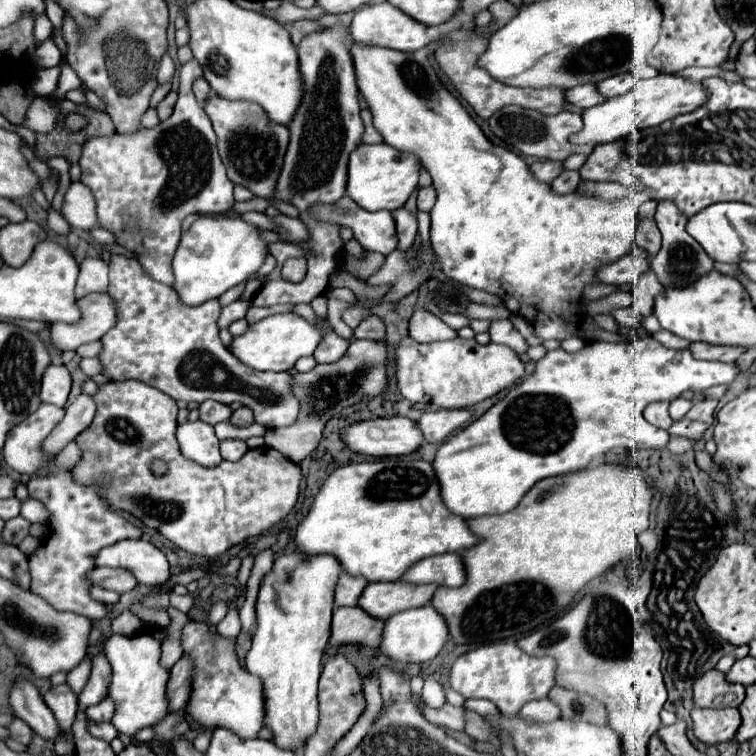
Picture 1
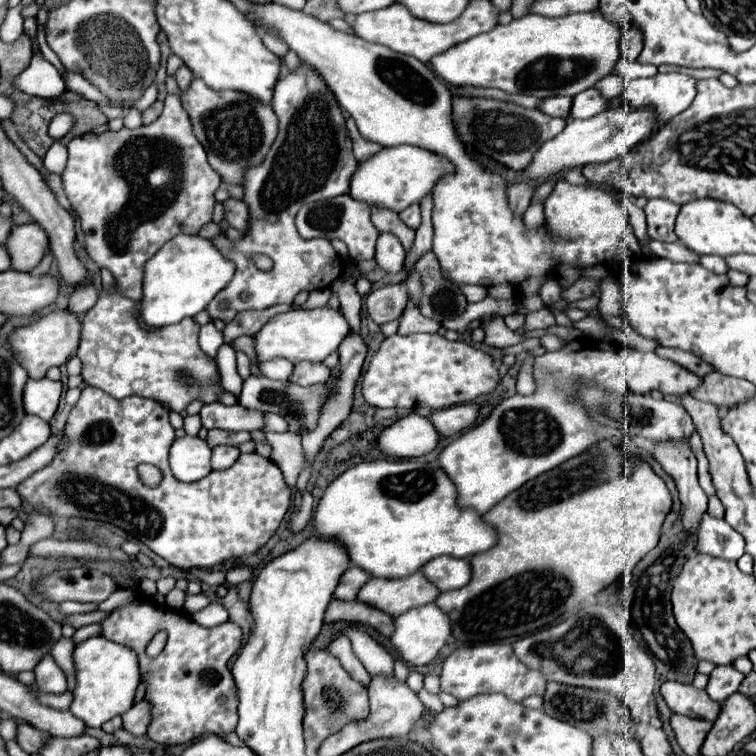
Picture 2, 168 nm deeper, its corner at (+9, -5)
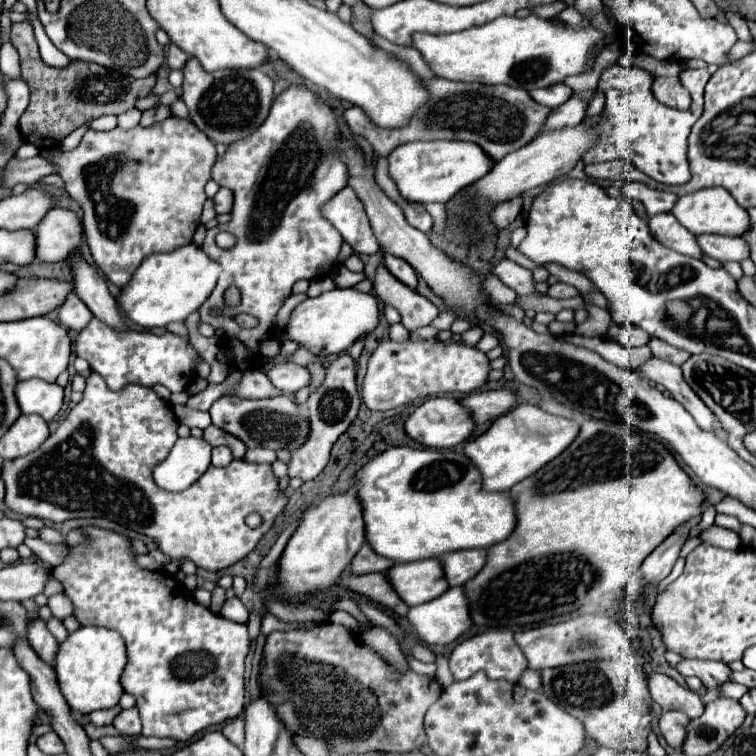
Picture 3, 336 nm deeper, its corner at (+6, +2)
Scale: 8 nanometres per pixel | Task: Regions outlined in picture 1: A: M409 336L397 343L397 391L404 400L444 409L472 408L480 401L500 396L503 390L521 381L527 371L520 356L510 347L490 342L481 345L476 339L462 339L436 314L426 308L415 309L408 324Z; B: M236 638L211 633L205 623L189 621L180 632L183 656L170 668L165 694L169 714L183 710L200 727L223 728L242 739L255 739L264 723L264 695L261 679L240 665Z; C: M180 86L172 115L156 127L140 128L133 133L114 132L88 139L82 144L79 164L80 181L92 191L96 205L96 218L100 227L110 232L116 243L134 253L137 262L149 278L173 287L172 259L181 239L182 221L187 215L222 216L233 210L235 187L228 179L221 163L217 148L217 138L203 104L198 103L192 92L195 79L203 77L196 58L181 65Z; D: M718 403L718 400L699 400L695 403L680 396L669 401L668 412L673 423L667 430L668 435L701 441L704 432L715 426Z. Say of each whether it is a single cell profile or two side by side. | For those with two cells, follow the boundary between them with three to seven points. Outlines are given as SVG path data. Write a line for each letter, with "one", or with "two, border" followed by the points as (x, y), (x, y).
A: two, border (408, 336), (419, 342), (429, 342), (457, 336)
B: two, border (183, 654), (185, 653), (188, 656), (192, 664), (189, 694), (183, 709)
C: one
D: two, border (694, 402), (682, 418), (673, 421)

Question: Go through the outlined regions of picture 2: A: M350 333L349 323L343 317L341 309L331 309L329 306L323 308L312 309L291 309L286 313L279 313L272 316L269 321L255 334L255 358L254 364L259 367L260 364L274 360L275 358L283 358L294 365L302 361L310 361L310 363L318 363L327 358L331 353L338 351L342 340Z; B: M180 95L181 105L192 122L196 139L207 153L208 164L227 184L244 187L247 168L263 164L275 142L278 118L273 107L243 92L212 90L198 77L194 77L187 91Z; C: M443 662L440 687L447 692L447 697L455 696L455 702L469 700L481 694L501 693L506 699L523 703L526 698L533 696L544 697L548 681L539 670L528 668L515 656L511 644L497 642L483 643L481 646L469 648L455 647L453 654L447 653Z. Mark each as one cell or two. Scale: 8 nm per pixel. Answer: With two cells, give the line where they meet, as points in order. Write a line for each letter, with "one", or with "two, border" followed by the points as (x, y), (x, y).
A: one
B: one
C: one

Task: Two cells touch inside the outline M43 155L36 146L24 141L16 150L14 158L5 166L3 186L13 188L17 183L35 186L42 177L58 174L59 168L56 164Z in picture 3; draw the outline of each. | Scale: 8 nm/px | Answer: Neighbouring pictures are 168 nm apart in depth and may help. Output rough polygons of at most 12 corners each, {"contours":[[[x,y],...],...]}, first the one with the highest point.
{"contours":[[[24,141],[14,158],[26,160],[39,155],[36,146]],[[43,155],[11,159],[3,186],[35,186],[42,177],[58,174],[56,164]]]}

